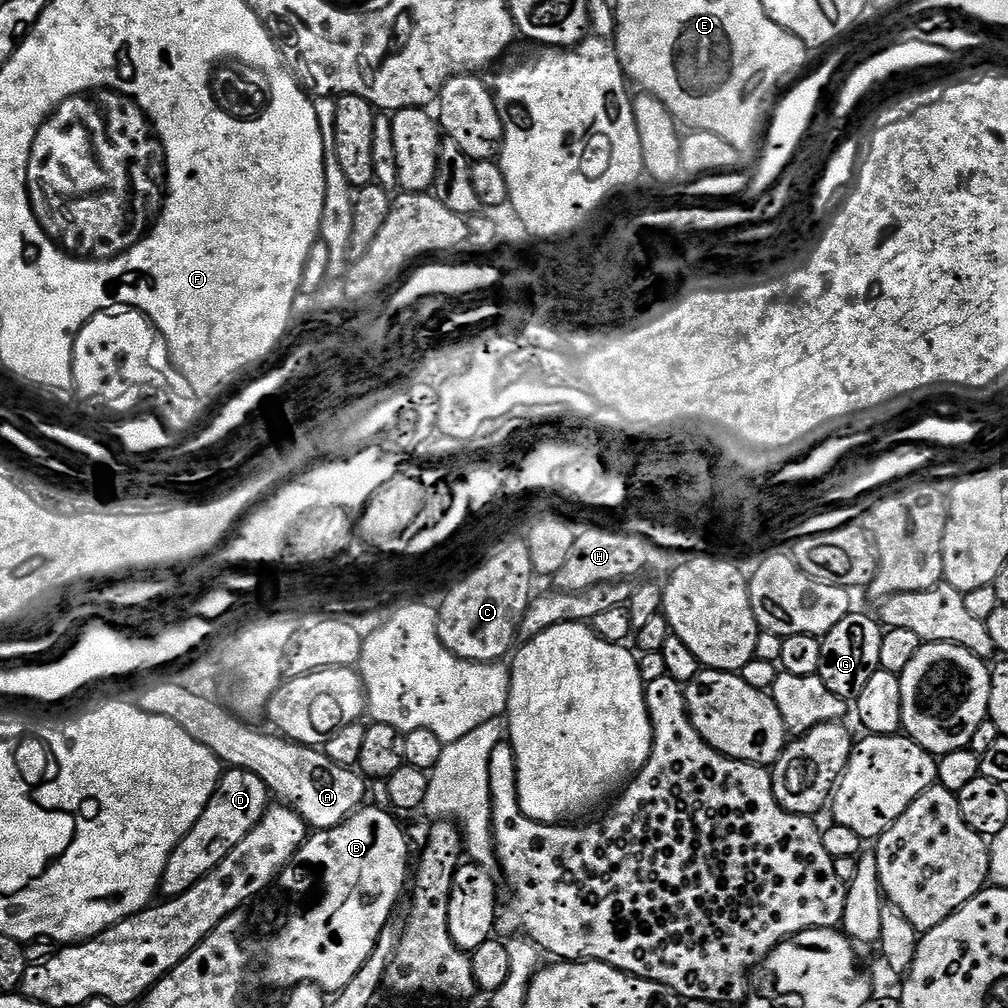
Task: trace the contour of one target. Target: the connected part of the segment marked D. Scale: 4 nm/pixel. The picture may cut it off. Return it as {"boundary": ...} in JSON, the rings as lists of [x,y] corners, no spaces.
{"boundary":[[[228,768],[221,775],[206,810],[202,810],[202,818],[194,822],[190,834],[186,834],[186,838],[182,838],[180,845],[170,854],[170,862],[160,879],[159,895],[171,898],[186,894],[186,890],[206,878],[206,874],[219,866],[222,858],[226,858],[226,854],[230,854],[230,850],[234,850],[234,846],[238,846],[238,842],[242,842],[242,838],[246,838],[258,822],[262,822],[269,807],[270,793],[266,782],[258,778],[258,774],[241,768]]]}

